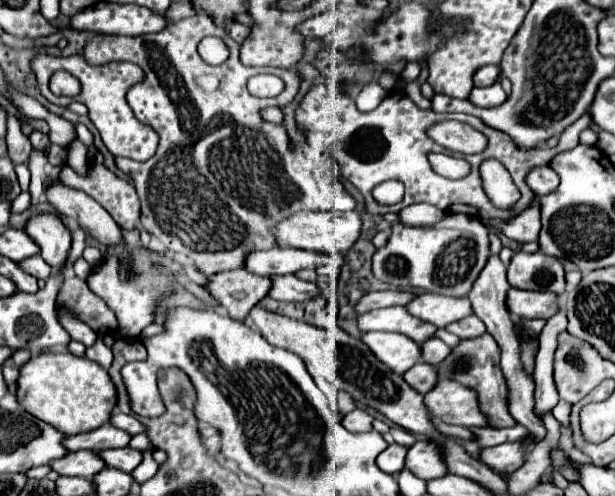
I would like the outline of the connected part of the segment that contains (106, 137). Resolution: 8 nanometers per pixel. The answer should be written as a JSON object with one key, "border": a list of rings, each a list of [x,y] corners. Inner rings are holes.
{"border":[[[37,56],[37,60],[31,62],[31,68],[33,68],[33,72],[39,80],[41,94],[49,102],[53,102],[57,106],[67,106],[73,100],[77,100],[77,102],[83,102],[89,108],[89,118],[95,124],[95,128],[99,130],[103,144],[107,146],[107,150],[113,156],[125,156],[125,158],[131,158],[131,160],[137,160],[137,162],[145,162],[155,154],[157,144],[159,144],[157,132],[151,126],[147,126],[147,124],[143,124],[135,118],[135,114],[133,114],[133,110],[131,110],[131,106],[127,104],[127,98],[125,98],[127,90],[131,86],[129,80],[143,80],[143,70],[139,66],[135,66],[131,62],[111,62],[107,66],[93,68],[85,62],[83,56],[69,56],[69,58]],[[57,70],[65,70],[81,82],[81,92],[77,96],[55,96],[49,90],[49,80]]]}

